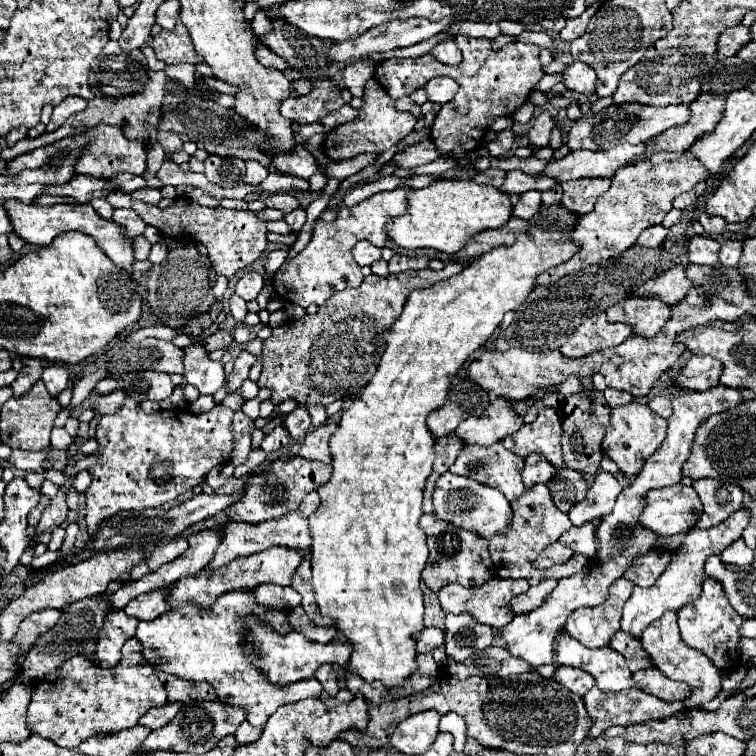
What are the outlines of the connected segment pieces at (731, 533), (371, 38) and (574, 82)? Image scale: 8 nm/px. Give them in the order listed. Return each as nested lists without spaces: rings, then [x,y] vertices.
[[[739,510],[731,518],[727,518],[725,522],[721,522],[719,526],[715,526],[711,530],[699,530],[699,528],[689,530],[689,534],[683,540],[683,546],[677,550],[679,554],[673,558],[671,566],[667,566],[667,570],[659,576],[655,586],[651,586],[651,588],[637,588],[635,586],[633,588],[631,598],[623,606],[621,630],[625,634],[631,634],[633,638],[639,638],[643,634],[643,630],[651,622],[661,618],[665,612],[677,612],[681,606],[695,602],[695,598],[699,598],[699,594],[701,594],[703,564],[705,564],[707,556],[721,554],[733,540],[741,538],[743,530],[747,528],[747,518],[749,518],[749,514],[745,514],[745,510]]]
[[[425,18],[395,20],[379,26],[379,30],[377,26],[375,30],[367,30],[367,34],[361,34],[361,38],[335,44],[329,50],[329,58],[335,62],[347,62],[351,58],[369,56],[375,52],[389,52],[395,48],[403,48],[427,40],[443,30],[445,30],[445,20],[439,22],[431,22]]]
[[[575,60],[565,72],[563,72],[563,84],[569,90],[581,92],[585,96],[593,96],[595,94],[595,70],[591,70],[591,66]]]

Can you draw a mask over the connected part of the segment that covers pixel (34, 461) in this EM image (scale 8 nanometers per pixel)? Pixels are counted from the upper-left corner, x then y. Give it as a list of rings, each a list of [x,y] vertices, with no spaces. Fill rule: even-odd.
[[[13,450],[9,464],[17,466],[17,470],[25,470],[25,472],[41,472],[43,470],[43,462],[49,454],[47,450],[37,450],[37,452],[27,452],[27,450]]]

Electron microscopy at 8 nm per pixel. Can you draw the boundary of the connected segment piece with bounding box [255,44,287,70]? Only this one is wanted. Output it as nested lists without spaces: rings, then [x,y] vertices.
[[[259,44],[259,46],[257,46],[255,56],[257,56],[257,60],[259,60],[263,66],[267,66],[267,68],[277,68],[277,70],[285,70],[285,68],[287,68],[285,60],[283,60],[281,56],[277,56],[275,52],[271,52],[269,46],[265,46],[265,44]]]

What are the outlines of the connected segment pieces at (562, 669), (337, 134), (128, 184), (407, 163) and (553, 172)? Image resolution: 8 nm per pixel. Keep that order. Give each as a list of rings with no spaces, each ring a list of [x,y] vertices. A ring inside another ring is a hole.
[[[557,666],[553,678],[563,684],[567,690],[583,696],[589,688],[595,686],[595,678],[583,670],[575,670],[571,666]]]
[[[373,90],[367,94],[365,104],[359,108],[361,114],[357,120],[341,124],[333,128],[323,142],[323,152],[331,160],[347,160],[357,154],[381,154],[393,146],[397,146],[405,136],[409,136],[415,128],[417,118],[409,112],[399,112],[393,108],[393,98],[387,96],[383,90]]]
[[[129,172],[117,174],[117,176],[113,178],[113,182],[119,186],[119,190],[123,190],[123,192],[127,192],[127,194],[131,194],[133,190],[139,190],[139,188],[147,186],[147,180],[145,180],[143,176],[133,176],[133,174],[129,174]]]
[[[427,138],[427,140],[421,140],[417,144],[413,144],[413,146],[407,146],[401,152],[393,154],[391,164],[397,166],[397,168],[417,168],[421,164],[433,162],[435,158],[439,158],[439,152],[437,152],[435,144]]]
[[[625,142],[605,152],[591,152],[591,150],[569,152],[561,160],[551,160],[551,164],[547,164],[543,174],[559,182],[577,180],[577,178],[599,178],[599,176],[611,178],[621,166],[629,164],[633,156],[641,154],[645,146],[647,142],[639,146],[631,146]]]

